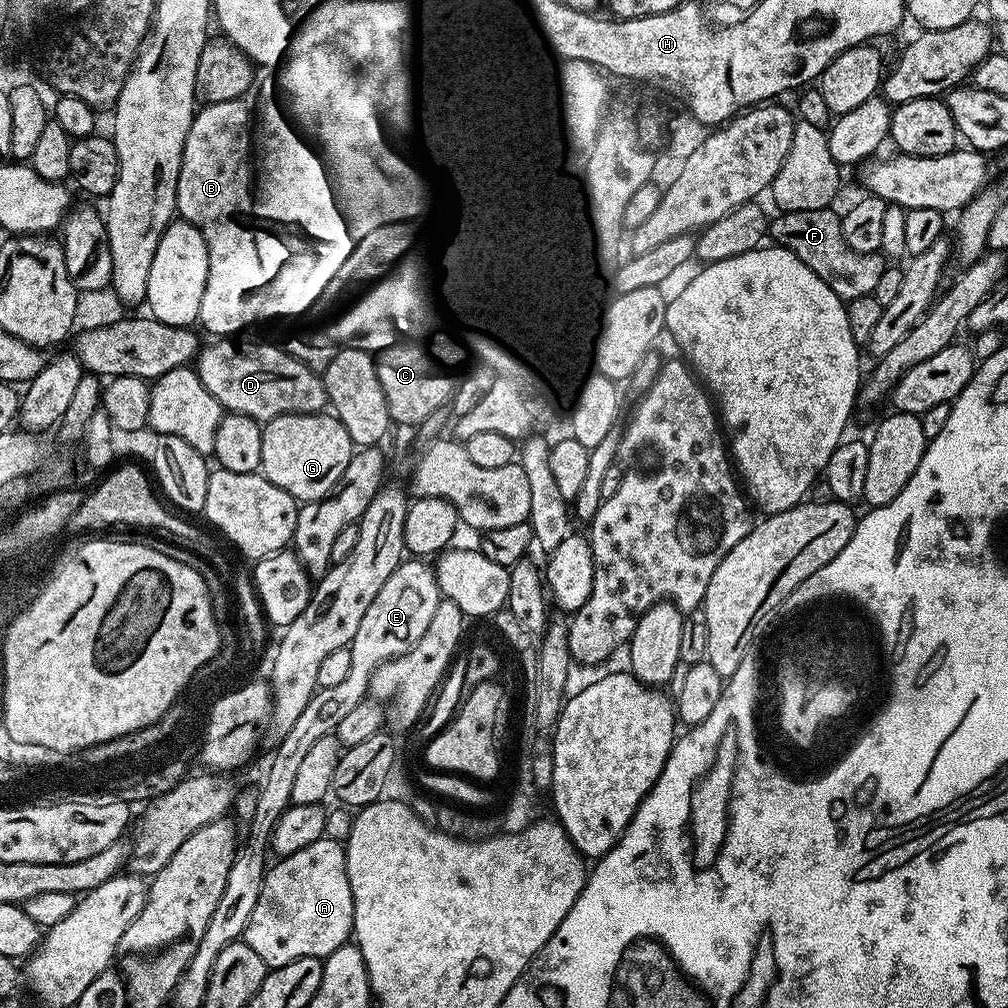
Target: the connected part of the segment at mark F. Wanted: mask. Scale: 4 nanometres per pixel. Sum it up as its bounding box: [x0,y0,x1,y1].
[768,207,886,302]

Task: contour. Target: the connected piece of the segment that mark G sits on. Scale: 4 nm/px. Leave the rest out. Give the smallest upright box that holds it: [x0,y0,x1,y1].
[259,414,354,502]

